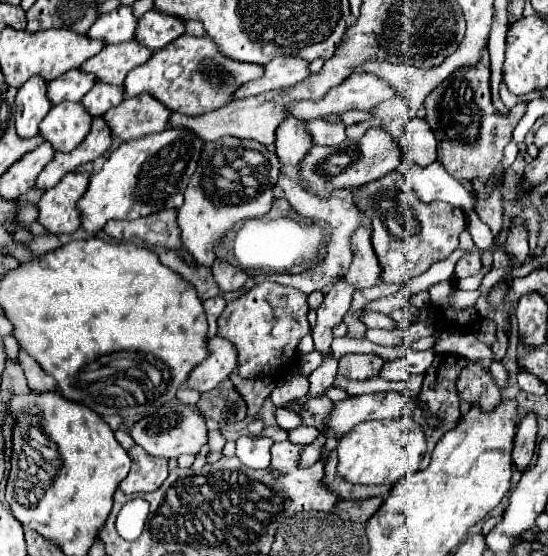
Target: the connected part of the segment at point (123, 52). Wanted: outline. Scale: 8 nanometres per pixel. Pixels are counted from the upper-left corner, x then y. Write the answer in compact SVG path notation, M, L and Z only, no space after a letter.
M127 41L119 45L105 45L95 57L91 57L81 71L95 75L99 83L109 85L123 85L127 73L141 63L145 63L151 57L151 51L145 51L145 47Z

